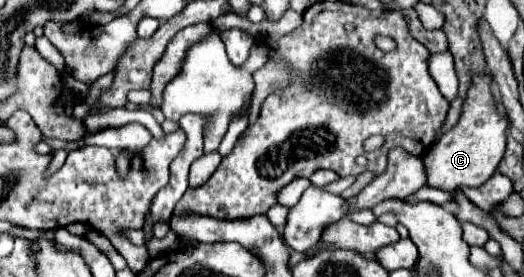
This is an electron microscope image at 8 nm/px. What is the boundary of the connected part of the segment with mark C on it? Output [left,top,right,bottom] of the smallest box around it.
[422,77,508,193]

